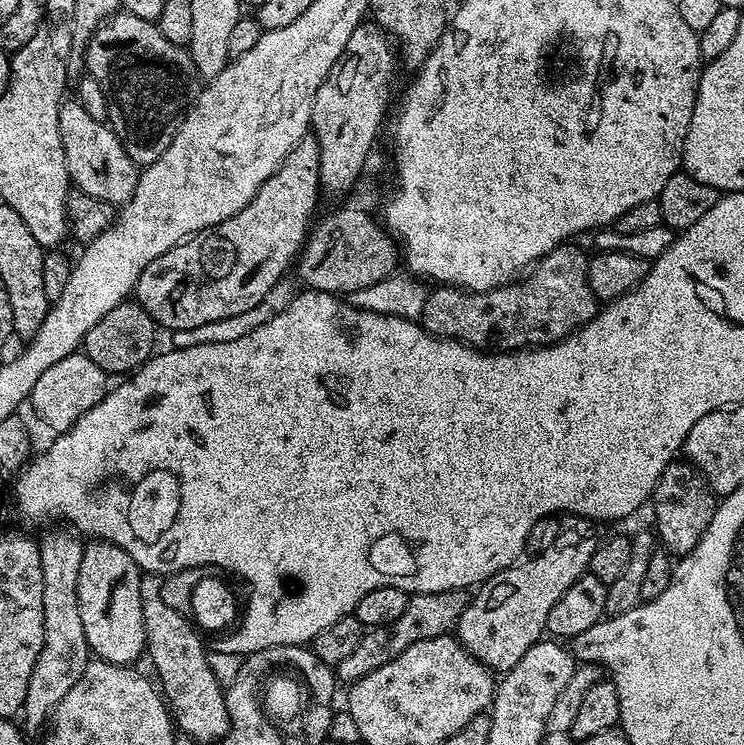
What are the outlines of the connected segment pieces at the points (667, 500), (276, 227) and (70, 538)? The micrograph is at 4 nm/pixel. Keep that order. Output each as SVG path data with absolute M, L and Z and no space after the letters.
M673 462L666 466L656 489L652 491L650 509L656 515L654 531L659 543L677 557L685 556L702 538L710 518L714 518L718 497L708 487L700 471L687 462Z
M309 134L290 150L279 170L266 178L256 197L238 214L154 258L138 278L135 299L161 329L172 332L254 310L269 299L284 271L299 257L320 196L320 151L316 137Z
M64 531L68 532L48 532L44 540L39 541L43 572L44 641L34 674L30 674L30 686L26 690L22 709L22 716L28 719L32 728L45 727L46 721L56 711L58 702L62 702L62 698L66 698L66 694L70 694L70 689L78 683L78 678L82 678L90 659L78 602L78 570L82 570L85 545L76 541L78 536L75 531Z

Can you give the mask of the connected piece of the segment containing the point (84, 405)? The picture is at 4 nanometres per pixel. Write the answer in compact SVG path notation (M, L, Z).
M83 351L71 352L62 362L54 362L34 382L34 390L30 397L30 408L40 415L40 420L48 428L53 428L53 433L59 434L68 432L85 416L90 409L98 406L102 398L110 390L109 373L103 372L89 356L84 355Z

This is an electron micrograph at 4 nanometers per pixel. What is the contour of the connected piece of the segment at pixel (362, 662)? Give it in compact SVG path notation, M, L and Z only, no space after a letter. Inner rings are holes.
M465 589L446 590L445 592L417 592L409 595L406 610L398 617L398 622L390 622L381 628L367 629L358 642L358 647L338 665L335 665L337 681L351 686L356 681L366 678L378 666L386 666L386 662L394 662L402 650L410 650L414 642L426 642L426 638L438 638L447 636L455 629L456 623L460 621L462 610L470 602L470 596Z

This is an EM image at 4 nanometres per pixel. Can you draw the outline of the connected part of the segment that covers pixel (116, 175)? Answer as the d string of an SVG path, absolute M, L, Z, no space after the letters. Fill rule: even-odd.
M68 98L58 110L58 134L62 134L62 150L66 150L69 181L79 191L102 198L113 206L123 206L134 194L138 165L126 154L122 142L105 121L90 118L79 100Z

